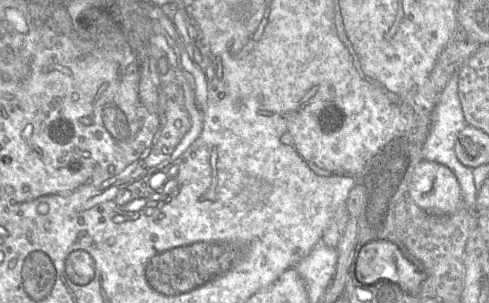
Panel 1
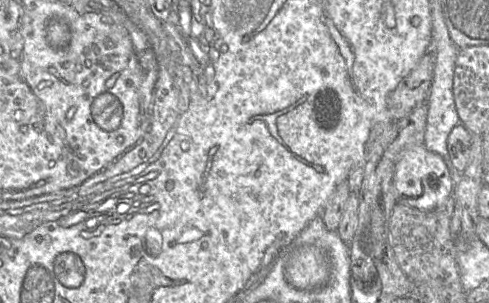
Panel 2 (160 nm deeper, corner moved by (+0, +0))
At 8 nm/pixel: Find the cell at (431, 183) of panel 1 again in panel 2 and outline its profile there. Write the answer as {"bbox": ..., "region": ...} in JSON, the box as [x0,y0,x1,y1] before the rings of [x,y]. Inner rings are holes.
{"bbox":[394,146,454,210],"region":[[[412,146],[401,153],[394,172],[394,186],[397,203],[403,203],[420,210],[432,210],[451,197],[454,184],[443,158],[425,148]]]}

